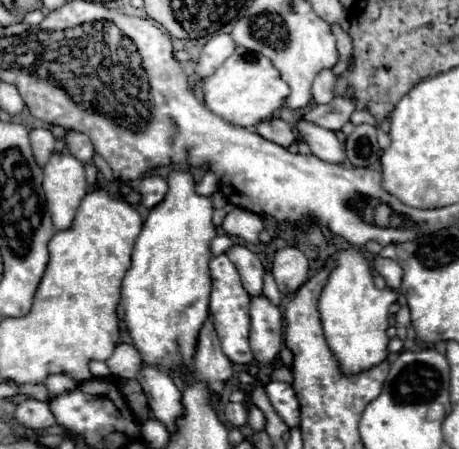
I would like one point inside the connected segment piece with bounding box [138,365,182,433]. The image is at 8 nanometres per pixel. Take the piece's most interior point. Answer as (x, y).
(163, 396)

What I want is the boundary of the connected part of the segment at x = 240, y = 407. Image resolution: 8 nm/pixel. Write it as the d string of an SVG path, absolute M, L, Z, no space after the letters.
M228 403L224 409L224 415L226 415L226 421L234 427L242 427L248 419L248 411L244 403Z

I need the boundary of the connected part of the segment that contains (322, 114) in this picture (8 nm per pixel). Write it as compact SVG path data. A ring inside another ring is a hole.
M346 93L344 97L332 99L328 105L310 107L308 111L302 113L302 119L308 123L314 123L318 127L338 131L338 129L342 129L344 123L350 121L352 111L354 111L354 103L350 99L350 93Z

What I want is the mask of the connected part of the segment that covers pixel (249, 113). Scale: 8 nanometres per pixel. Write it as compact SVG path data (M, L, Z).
M240 47L220 65L214 75L202 81L202 91L206 107L212 113L240 127L254 127L260 121L272 117L272 113L284 105L284 99L290 93L288 85L282 81L270 59Z

